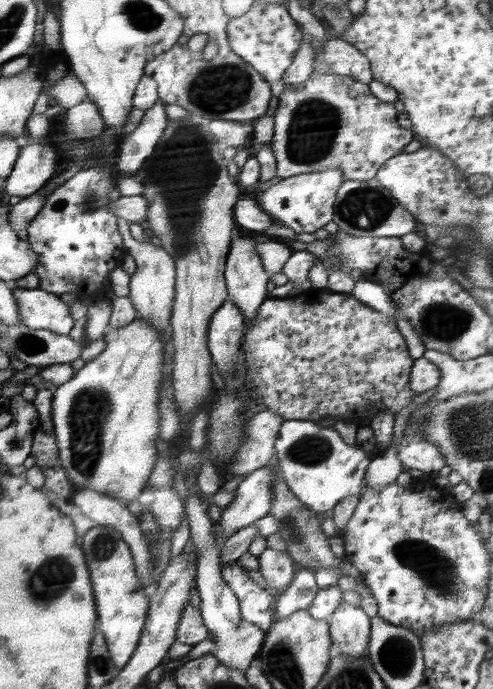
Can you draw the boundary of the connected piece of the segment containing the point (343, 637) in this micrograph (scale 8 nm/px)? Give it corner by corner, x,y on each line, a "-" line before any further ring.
342,600
330,623
331,642
340,646
340,655
365,656
370,642
371,618
362,606

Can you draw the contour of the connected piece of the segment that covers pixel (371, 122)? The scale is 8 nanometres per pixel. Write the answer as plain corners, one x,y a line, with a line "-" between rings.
312,72
306,82
294,89
286,89
280,95
274,114
274,132
271,146
276,160
278,178
295,177
302,173
322,172
338,168
346,180
370,180
388,160
402,152
402,148
414,140
412,134
404,134
405,128
396,124
394,104
388,104
371,93
368,83
338,74

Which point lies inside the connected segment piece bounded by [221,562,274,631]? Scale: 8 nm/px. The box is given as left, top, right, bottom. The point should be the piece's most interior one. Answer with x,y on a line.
255,604

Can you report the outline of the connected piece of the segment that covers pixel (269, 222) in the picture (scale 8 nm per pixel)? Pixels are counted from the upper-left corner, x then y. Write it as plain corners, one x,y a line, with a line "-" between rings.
240,199
235,206
236,222
240,224
244,232
263,235
263,231
270,226
278,224
269,212
262,210
257,200

